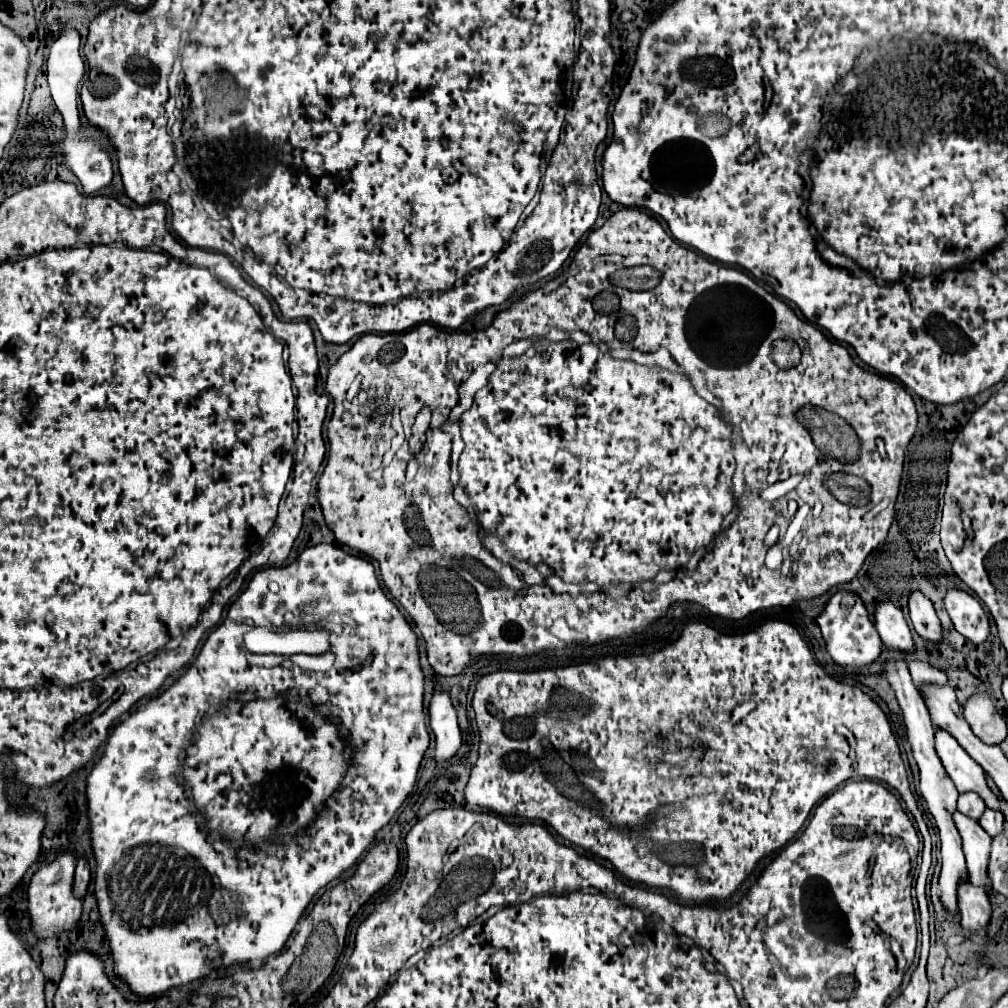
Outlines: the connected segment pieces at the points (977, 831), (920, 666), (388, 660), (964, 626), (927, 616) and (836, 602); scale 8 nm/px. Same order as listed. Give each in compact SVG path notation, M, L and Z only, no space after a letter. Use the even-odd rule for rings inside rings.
M955 812L953 814L957 830L963 838L963 852L967 858L967 870L969 880L975 886L985 888L987 894L993 894L991 880L987 876L987 864L989 864L989 852L991 852L991 836L979 826L979 822L971 822L971 818Z
M907 658L907 666L909 666L909 672L911 672L913 684L917 686L919 692L923 690L923 686L929 686L929 684L937 684L937 686L947 684L945 672L941 672L933 666L927 666L927 662L921 662L917 658Z
M317 544L317 546L303 550L301 556L287 566L265 568L265 570L259 570L253 574L253 578L249 580L243 594L229 606L229 612L227 612L227 618L223 620L223 624L209 634L201 652L197 654L195 662L185 670L185 674L181 678L177 678L159 696L147 700L145 704L139 704L139 708L135 712L131 712L125 720L121 720L113 728L113 732L107 738L103 752L99 754L99 760L95 762L95 766L87 778L85 794L87 794L87 818L89 818L89 830L91 830L91 846L93 846L95 866L97 866L97 870L95 870L95 898L97 898L99 916L101 916L99 922L101 922L101 926L105 930L105 938L109 942L113 972L117 978L121 978L129 986L129 990L135 996L149 998L155 994L163 994L169 988L187 986L189 982L205 978L215 966L229 968L233 964L245 964L245 966L263 964L267 956L283 950L285 942L289 940L295 924L303 916L303 912L309 906L309 902L313 900L313 896L321 888L325 888L329 882L337 880L345 870L349 870L351 866L355 866L359 862L359 858L365 854L365 850L375 840L375 834L383 826L389 824L389 820L395 816L399 806L411 794L415 780L417 780L419 764L421 764L423 754L429 746L429 732L425 726L425 712L423 712L423 682L425 682L425 676L423 676L423 670L419 664L417 636L411 630L405 616L385 596L371 562L367 562L359 556L347 554L335 544ZM245 618L251 618L255 626L267 626L271 630L287 630L291 626L325 626L327 622L341 624L343 632L339 636L331 638L331 642L333 642L331 652L337 656L333 668L329 672L299 674L297 666L289 658L279 668L259 668L259 666L247 664L247 658L245 658L247 648L243 644L243 634L247 630L251 630L251 626L243 624ZM295 686L299 686L301 690L297 692ZM317 706L319 708L327 706L325 714L321 710L317 710ZM183 740L187 740L189 746L185 748L185 758L181 764L179 754L177 754L177 752L181 752L181 748L177 748L177 746ZM355 742L357 742L357 760L359 760L359 768L357 768L359 780L353 782L351 788L357 788L357 790L339 790L341 780L345 778L345 774L349 770L349 762L345 760L345 748L347 748L347 744L355 744ZM247 760L253 762L255 766L253 768L249 766L249 770L243 770L243 764ZM267 802L277 802L273 806L275 812L263 814L263 808L265 806L269 808ZM201 818L207 820L207 828L209 828L207 838L199 832ZM319 820L323 820L323 836L297 836L299 832L307 834L307 830L309 832L315 830L315 822L319 822Z
M947 590L943 602L959 634L963 634L973 644L981 644L987 640L989 616L973 596L961 590Z
M913 592L909 596L909 614L915 632L929 642L941 642L943 640L943 626L935 614L935 608L929 598L925 598L921 592Z
M851 592L833 594L831 600L827 602L825 610L817 618L817 624L823 632L825 648L837 666L861 668L861 666L873 664L881 656L881 648L883 648L881 638L877 634L875 624L869 618L869 612L867 612L863 600L857 594L851 594Z

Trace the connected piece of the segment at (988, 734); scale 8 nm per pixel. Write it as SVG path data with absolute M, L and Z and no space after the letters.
M973 694L963 706L963 716L975 736L981 738L985 744L1001 744L1005 740L1005 718L997 712L993 700L987 694Z

